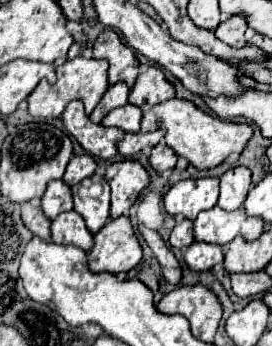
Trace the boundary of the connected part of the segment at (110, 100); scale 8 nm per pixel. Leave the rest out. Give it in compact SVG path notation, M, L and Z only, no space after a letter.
M118 81L118 83L110 85L110 87L108 87L108 91L104 93L104 97L100 99L100 103L94 107L94 111L92 111L90 119L92 119L94 123L100 123L100 121L102 121L102 117L104 117L110 109L126 105L126 103L128 103L128 95L130 95L130 89L128 89L128 85L126 85L126 83Z

